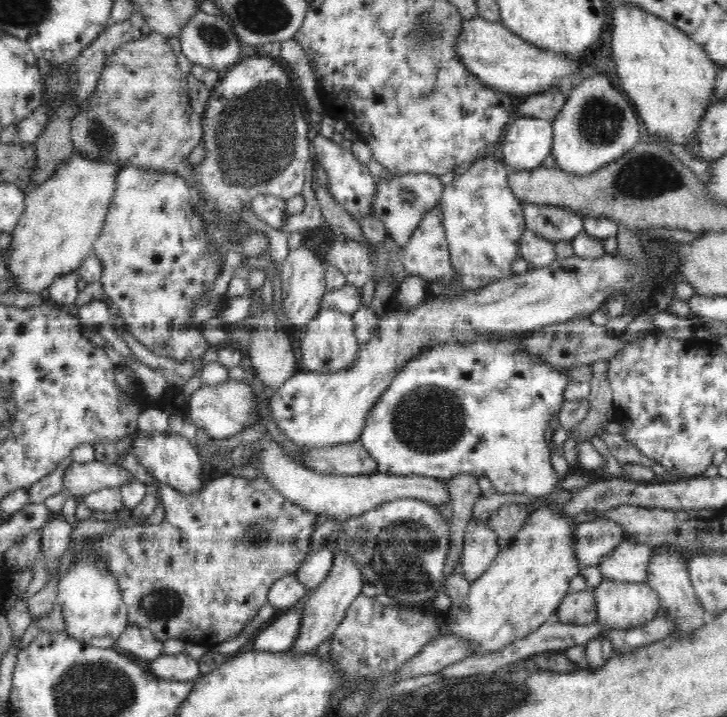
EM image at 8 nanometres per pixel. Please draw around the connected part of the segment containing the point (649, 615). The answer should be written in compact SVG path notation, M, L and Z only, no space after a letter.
M602 579L598 584L598 588L592 590L594 592L594 599L596 599L596 614L597 620L603 626L613 629L629 629L643 624L658 616L660 612L660 597L658 594L647 584L642 582L613 582L610 579Z

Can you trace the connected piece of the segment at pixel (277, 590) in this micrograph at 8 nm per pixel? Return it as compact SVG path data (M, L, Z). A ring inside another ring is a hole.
M296 574L283 576L272 584L268 592L268 604L280 611L301 606L310 594L311 589L300 583Z

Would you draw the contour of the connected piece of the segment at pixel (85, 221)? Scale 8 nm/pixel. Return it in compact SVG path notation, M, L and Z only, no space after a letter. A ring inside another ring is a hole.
M74 152L56 169L52 178L48 178L42 186L26 191L24 212L11 232L12 246L5 252L5 260L12 273L10 279L16 277L14 290L35 292L47 297L47 290L54 284L56 277L77 270L83 260L90 253L94 253L95 240L102 232L112 197L117 190L118 173L118 167L106 159L94 161L82 153Z

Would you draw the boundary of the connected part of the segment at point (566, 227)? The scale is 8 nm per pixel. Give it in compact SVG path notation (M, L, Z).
M524 202L524 220L526 227L536 235L556 244L559 240L573 240L584 228L584 219L580 213L574 213L568 207L542 205Z

